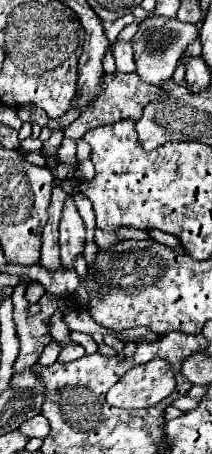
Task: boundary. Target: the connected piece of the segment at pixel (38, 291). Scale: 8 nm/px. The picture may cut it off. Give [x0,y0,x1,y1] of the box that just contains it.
[25,282,45,302]

